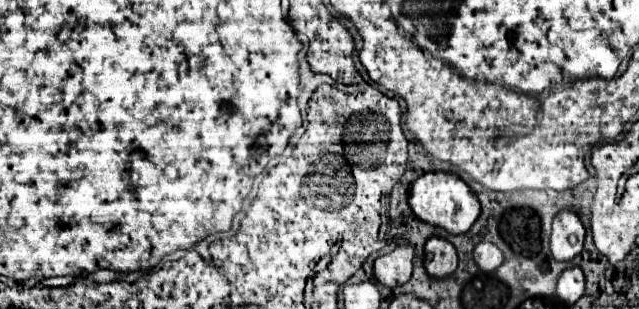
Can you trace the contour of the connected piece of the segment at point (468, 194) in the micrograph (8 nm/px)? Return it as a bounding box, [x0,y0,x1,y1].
[408,171,480,235]

